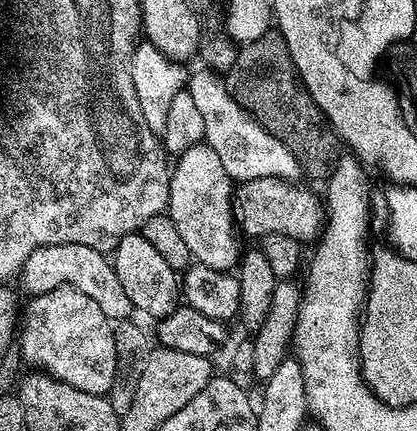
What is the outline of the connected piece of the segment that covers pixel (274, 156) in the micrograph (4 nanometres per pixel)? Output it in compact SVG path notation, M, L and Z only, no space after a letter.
M199 68L190 75L185 87L197 103L197 109L205 120L206 145L217 152L221 164L225 164L225 172L233 180L240 183L253 181L259 177L277 177L295 180L300 177L299 162L294 158L289 148L270 135L269 132L255 121L253 114L248 114L233 100L227 91L227 83L216 71Z

